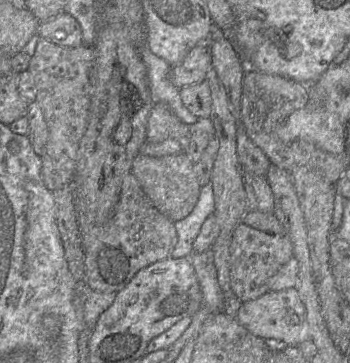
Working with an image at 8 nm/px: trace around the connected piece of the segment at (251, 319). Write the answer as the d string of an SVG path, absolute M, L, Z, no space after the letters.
M295 287L268 291L255 300L241 304L236 316L250 333L276 346L298 346L307 336L306 307Z

